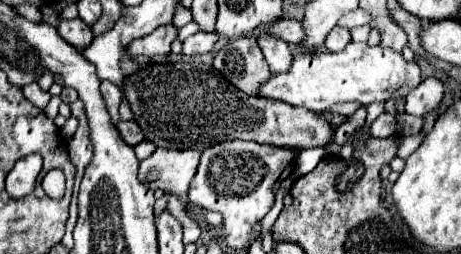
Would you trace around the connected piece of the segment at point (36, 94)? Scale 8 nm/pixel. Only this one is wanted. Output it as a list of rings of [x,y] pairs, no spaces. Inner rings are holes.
[[[37,83],[25,85],[25,87],[23,87],[23,95],[25,95],[33,105],[37,105],[39,109],[45,109],[47,103],[49,103],[49,99],[51,99],[51,95],[49,95],[47,91],[41,91],[41,87],[39,87]]]

